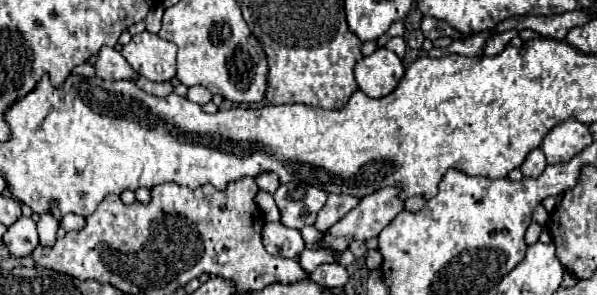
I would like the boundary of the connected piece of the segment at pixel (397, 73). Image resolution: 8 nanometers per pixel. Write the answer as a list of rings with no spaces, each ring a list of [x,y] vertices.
[[[378,48],[354,66],[358,88],[370,98],[388,96],[404,76],[402,60],[388,48]]]

